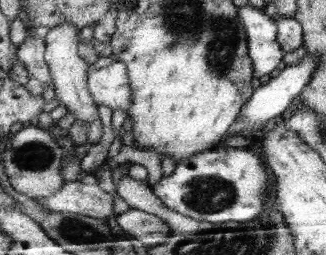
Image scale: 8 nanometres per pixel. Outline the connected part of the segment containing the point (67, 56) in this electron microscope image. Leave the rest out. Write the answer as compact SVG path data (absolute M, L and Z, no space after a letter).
M69 21L59 23L57 27L49 29L44 38L46 51L44 57L50 70L55 94L62 106L75 116L75 120L87 122L87 144L97 145L103 135L103 128L99 117L98 106L88 89L88 70L90 64L85 62L79 54L80 38L78 28Z

